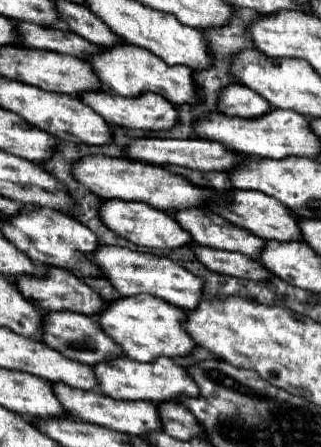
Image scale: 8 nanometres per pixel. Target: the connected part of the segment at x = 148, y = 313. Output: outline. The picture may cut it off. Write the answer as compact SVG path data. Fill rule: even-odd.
M124 297L108 303L108 309L96 317L100 321L106 335L114 337L122 349L126 349L126 357L152 363L158 357L186 357L194 351L196 343L190 333L184 329L186 311L180 307L162 301L158 297Z

